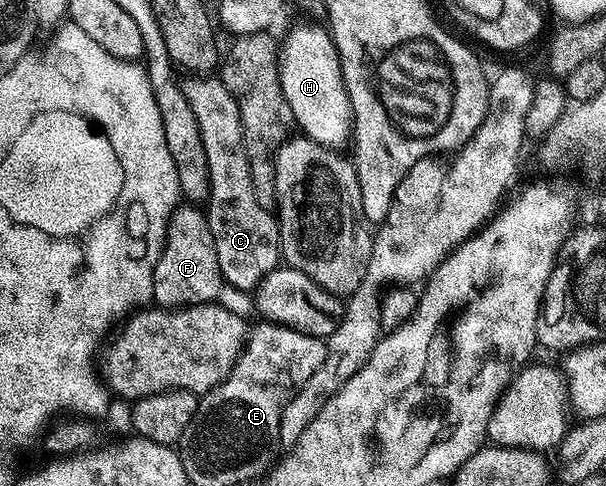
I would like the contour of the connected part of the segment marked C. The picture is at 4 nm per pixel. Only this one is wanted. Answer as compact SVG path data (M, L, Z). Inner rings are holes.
M197 73L187 78L191 79L182 78L179 84L199 123L199 134L207 155L210 173L207 214L211 237L215 241L215 257L219 257L221 278L235 290L249 293L282 262L281 230L276 214L263 209L263 205L259 205L259 197L255 197L237 98L219 77L212 74Z

